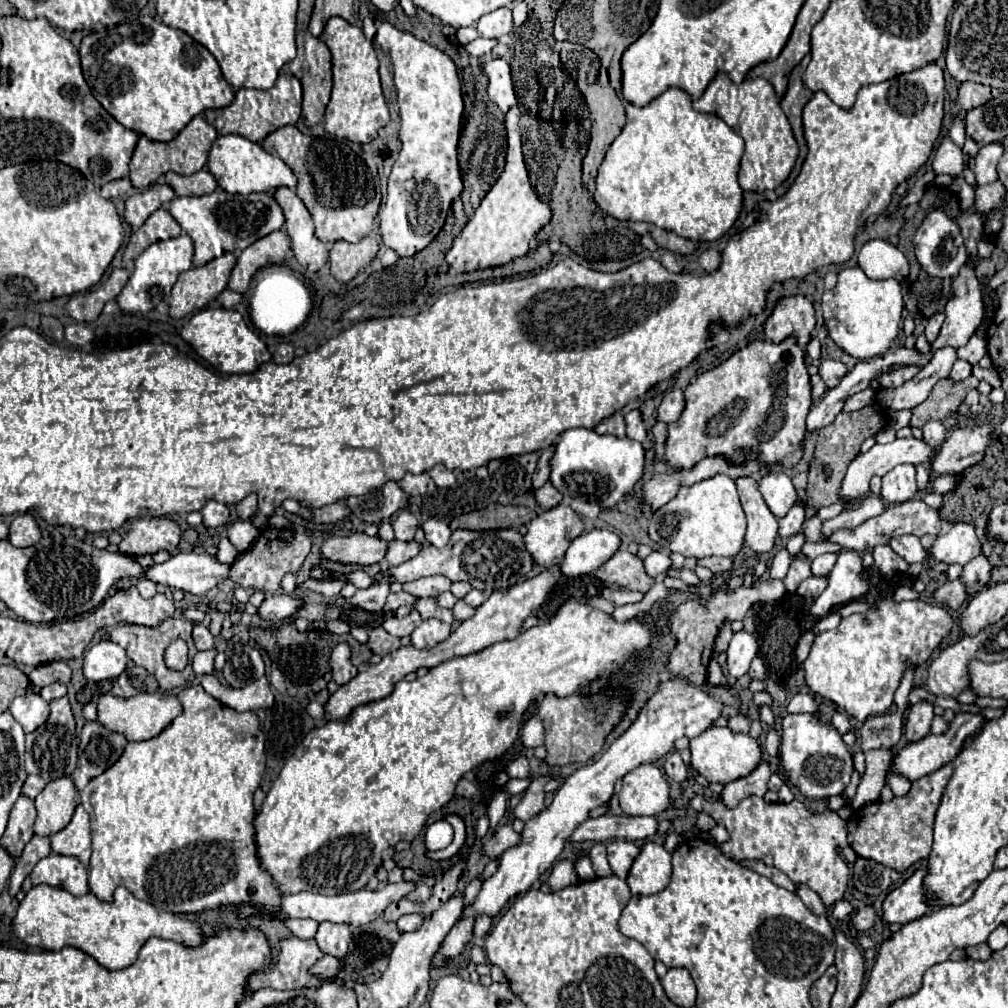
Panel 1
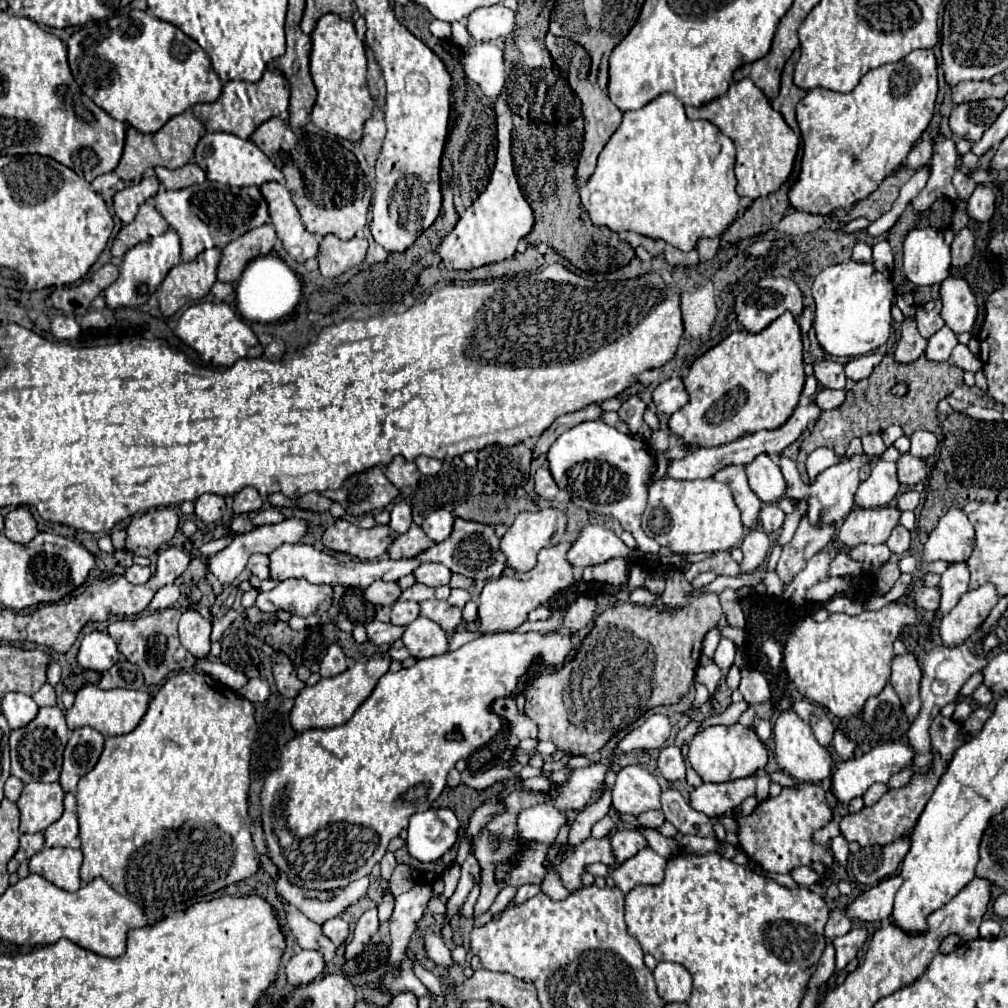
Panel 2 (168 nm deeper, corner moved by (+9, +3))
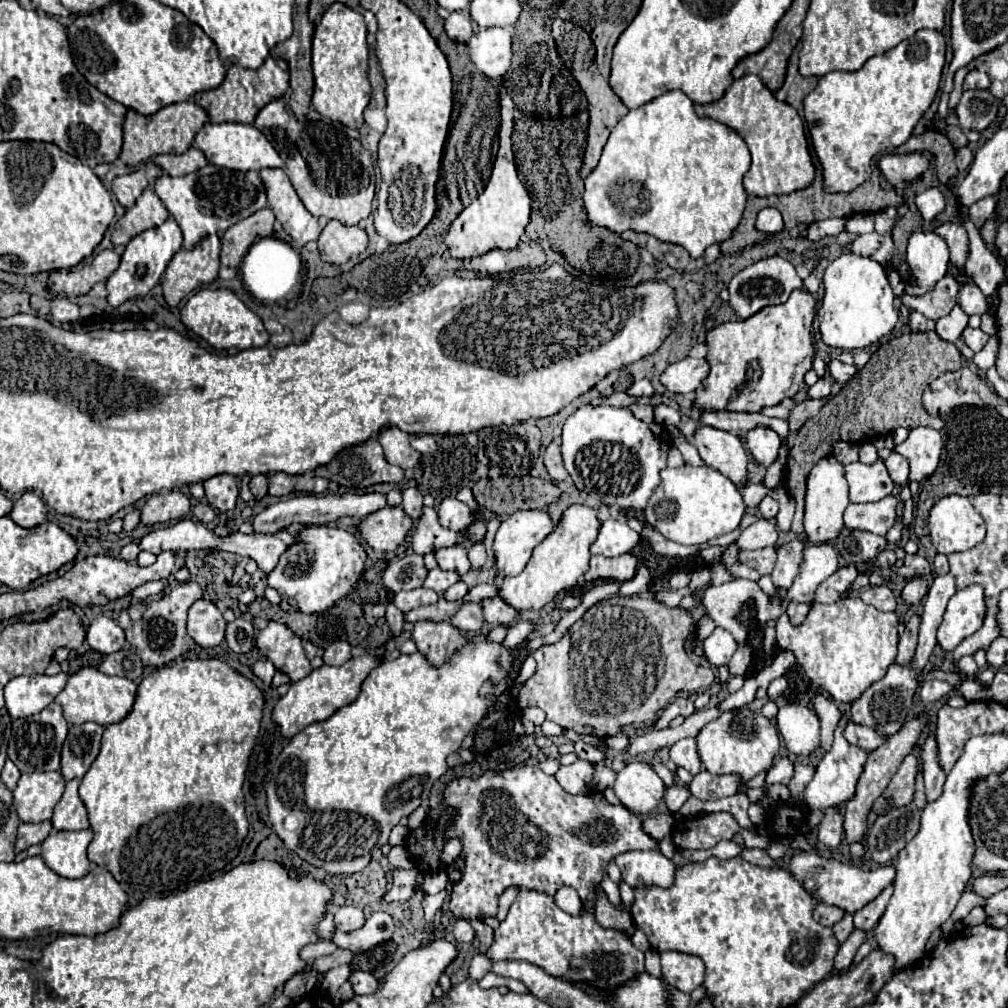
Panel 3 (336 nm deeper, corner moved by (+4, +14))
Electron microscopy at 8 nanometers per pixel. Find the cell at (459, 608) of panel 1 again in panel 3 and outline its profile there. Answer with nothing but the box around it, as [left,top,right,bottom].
[482,598,518,626]

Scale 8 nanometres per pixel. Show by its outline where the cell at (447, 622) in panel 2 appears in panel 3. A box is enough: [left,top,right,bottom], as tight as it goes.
[450,604,484,632]

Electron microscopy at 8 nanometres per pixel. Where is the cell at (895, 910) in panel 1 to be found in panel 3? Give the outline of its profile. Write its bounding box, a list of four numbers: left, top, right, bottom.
[786,850,896,914]

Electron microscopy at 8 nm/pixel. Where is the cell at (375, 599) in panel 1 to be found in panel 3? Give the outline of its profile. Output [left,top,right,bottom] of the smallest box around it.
[382,554,428,592]

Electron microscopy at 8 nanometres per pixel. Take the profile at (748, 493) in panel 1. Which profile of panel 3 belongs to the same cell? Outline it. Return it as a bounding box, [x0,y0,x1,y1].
[694,426,748,486]

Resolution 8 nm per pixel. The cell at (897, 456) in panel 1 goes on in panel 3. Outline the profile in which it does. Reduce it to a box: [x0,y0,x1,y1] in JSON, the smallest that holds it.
[804,456,850,544]

